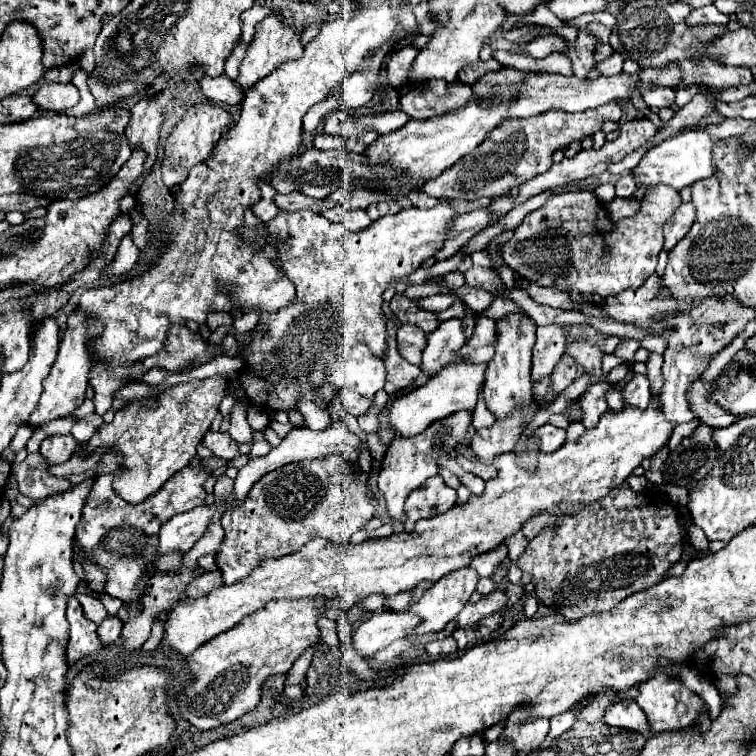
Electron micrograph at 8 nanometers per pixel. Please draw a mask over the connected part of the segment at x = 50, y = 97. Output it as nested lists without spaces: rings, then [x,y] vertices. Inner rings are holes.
[[[42,84],[34,96],[32,102],[38,106],[38,110],[66,110],[78,104],[78,88],[74,84]]]

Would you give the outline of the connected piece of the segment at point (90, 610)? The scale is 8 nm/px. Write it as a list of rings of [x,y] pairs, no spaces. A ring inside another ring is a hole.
[[[76,594],[76,598],[78,598],[78,602],[80,602],[80,606],[82,606],[82,612],[84,612],[84,616],[86,616],[88,620],[100,624],[100,622],[108,616],[108,612],[104,610],[104,606],[102,606],[94,596]]]

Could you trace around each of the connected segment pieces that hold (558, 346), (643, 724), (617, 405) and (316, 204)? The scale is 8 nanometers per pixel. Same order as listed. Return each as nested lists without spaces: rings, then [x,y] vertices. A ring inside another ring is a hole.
[[[550,324],[550,326],[538,326],[536,332],[536,344],[534,344],[534,352],[532,352],[532,368],[530,368],[530,376],[532,382],[538,382],[546,376],[550,376],[550,372],[554,370],[554,364],[558,364],[558,358],[564,352],[566,346],[566,328],[558,326],[558,324]]]
[[[622,700],[618,704],[612,704],[610,710],[606,712],[604,720],[610,726],[618,726],[618,728],[628,728],[634,732],[640,732],[644,736],[650,734],[650,726],[646,720],[646,714],[638,708],[638,704],[634,700]]]
[[[610,382],[610,390],[606,394],[606,400],[608,400],[608,410],[610,412],[620,412],[624,408],[624,402],[622,402],[622,390],[616,388],[616,382]]]
[[[292,192],[292,194],[276,194],[274,196],[274,204],[284,210],[284,212],[298,212],[298,210],[326,210],[328,204],[324,200],[314,200],[314,198],[308,198],[308,196],[302,196],[300,192]]]

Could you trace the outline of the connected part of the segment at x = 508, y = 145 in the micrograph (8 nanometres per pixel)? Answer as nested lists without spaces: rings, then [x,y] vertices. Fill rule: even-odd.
[[[546,110],[534,118],[524,118],[524,120],[504,120],[498,128],[494,128],[494,132],[490,132],[490,136],[486,136],[486,140],[474,148],[474,152],[470,152],[470,156],[464,156],[458,164],[454,164],[454,168],[450,168],[450,172],[444,172],[438,180],[432,180],[424,186],[424,192],[428,192],[430,196],[436,198],[456,198],[456,200],[474,200],[474,198],[496,198],[502,194],[508,194],[512,188],[524,184],[526,180],[544,174],[550,166],[552,166],[552,154],[562,148],[568,146],[574,140],[582,140],[584,136],[594,134],[596,130],[600,130],[604,124],[604,118],[596,112],[596,110],[586,110],[586,112],[564,112],[564,110]]]

